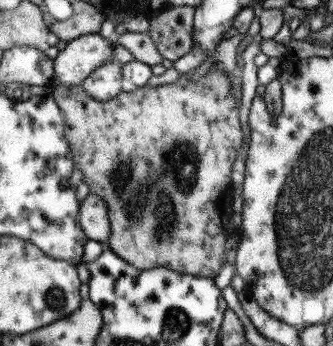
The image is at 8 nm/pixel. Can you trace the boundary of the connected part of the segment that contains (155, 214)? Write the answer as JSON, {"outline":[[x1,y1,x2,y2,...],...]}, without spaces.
{"outline":[[216,64,211,65,207,73,201,78,191,77,189,73,181,73,179,79,174,83,157,87,132,88,128,92,119,93,119,96,105,101,99,101,87,95,81,84,71,87,57,84,54,90,49,90,49,93,61,106,63,116,65,116,65,122,67,122,66,136,71,144,72,155,74,155,74,166,82,174,81,182,89,186,90,195,101,197,109,210,110,235,105,246,139,271,166,267,175,273,213,278,222,267,223,243,229,237,227,226,228,224,232,225,231,165,233,165,233,160,242,142,242,132,238,121,239,108,231,93,229,80,222,65]]}

